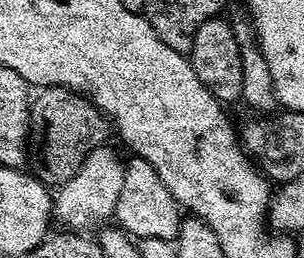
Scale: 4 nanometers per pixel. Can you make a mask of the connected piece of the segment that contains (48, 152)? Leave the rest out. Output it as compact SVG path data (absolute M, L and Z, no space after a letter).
M61 86L37 89L28 108L31 173L49 188L66 185L78 168L82 168L82 160L109 141L108 130L110 134L110 123L103 110L92 105L85 95L75 94Z

